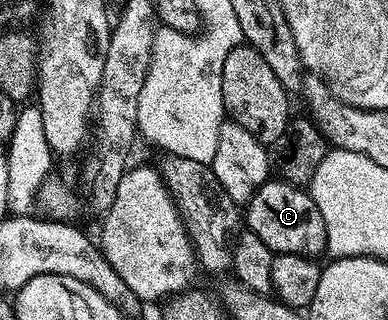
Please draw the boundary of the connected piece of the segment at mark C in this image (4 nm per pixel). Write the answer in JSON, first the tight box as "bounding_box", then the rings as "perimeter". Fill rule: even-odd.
{"bounding_box":[245,179,327,259],"perimeter":[[[268,179],[246,202],[245,225],[274,254],[296,253],[315,259],[327,247],[325,219],[321,219],[321,211],[317,211],[317,203],[313,203],[310,192],[282,179]]]}

